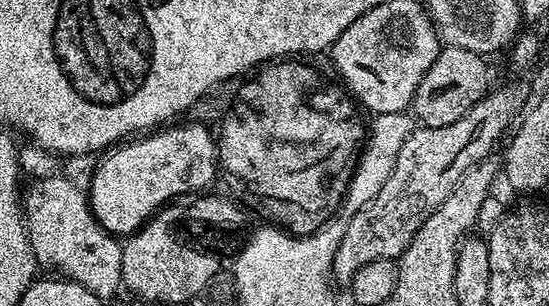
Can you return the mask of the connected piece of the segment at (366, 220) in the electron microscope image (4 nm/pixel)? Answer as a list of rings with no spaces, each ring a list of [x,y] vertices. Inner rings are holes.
[[[523,80],[516,84],[503,84],[500,88],[492,87],[481,98],[481,102],[477,102],[477,106],[457,118],[457,122],[449,122],[449,126],[436,128],[419,126],[412,130],[397,154],[393,174],[389,174],[385,186],[381,186],[381,194],[377,194],[373,202],[357,210],[357,214],[353,214],[337,246],[337,254],[331,267],[334,279],[347,286],[357,270],[365,266],[365,262],[398,261],[413,242],[413,234],[417,234],[417,230],[425,226],[425,218],[429,218],[429,214],[433,214],[437,206],[445,202],[445,198],[449,198],[459,179],[474,164],[480,164],[494,153],[491,151],[494,150],[495,143],[508,135],[517,117],[528,107],[527,99],[530,96],[531,88]]]

